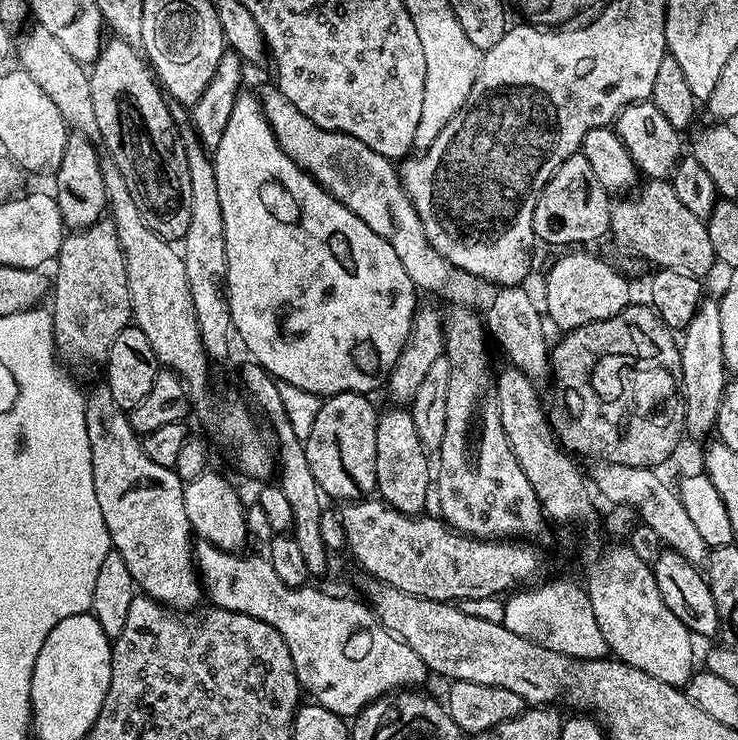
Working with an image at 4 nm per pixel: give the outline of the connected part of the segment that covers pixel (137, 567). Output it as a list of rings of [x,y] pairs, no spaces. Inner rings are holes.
[[[100,382],[100,385],[92,393],[90,391],[87,393],[84,402],[84,413],[86,414],[86,434],[90,438],[90,463],[94,466],[94,494],[98,494],[98,507],[102,509],[102,518],[106,521],[106,530],[112,539],[113,549],[122,554],[122,558],[134,578],[137,589],[143,595],[150,597],[151,600],[157,600],[159,604],[163,604],[169,610],[194,607],[199,600],[202,600],[202,585],[194,563],[194,533],[190,522],[186,518],[185,481],[178,478],[175,468],[158,466],[158,462],[153,462],[151,458],[146,458],[141,437],[130,426],[126,409],[118,406],[118,402],[114,402],[114,394],[110,394],[107,383]]]

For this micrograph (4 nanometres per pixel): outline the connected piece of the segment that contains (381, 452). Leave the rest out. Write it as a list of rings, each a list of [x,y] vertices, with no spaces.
[[[391,406],[392,408],[388,408],[379,413],[376,417],[376,421],[378,422],[378,454],[376,455],[376,492],[378,493],[379,499],[383,500],[385,504],[388,504],[394,510],[398,510],[399,512],[405,512],[407,516],[414,516],[425,511],[424,508],[428,504],[428,496],[430,500],[430,493],[434,488],[434,468],[428,465],[428,456],[429,453],[426,451],[424,447],[424,443],[422,442],[422,438],[418,438],[418,430],[414,430],[414,418],[412,417],[411,411],[407,407],[404,406]]]

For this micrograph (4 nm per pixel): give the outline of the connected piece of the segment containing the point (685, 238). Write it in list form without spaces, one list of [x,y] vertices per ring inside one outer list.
[[[645,179],[643,183],[631,194],[617,199],[620,201],[612,204],[611,239],[616,239],[626,251],[633,252],[634,255],[641,256],[644,260],[649,260],[656,268],[669,268],[678,270],[678,274],[690,274],[697,278],[704,278],[704,275],[711,270],[712,264],[717,263],[714,246],[710,246],[707,223],[688,207],[682,206],[668,180]]]

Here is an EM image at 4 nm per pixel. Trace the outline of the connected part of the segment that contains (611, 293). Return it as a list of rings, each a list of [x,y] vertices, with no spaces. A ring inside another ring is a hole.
[[[572,250],[569,256],[560,256],[548,272],[548,281],[544,284],[544,304],[546,316],[560,327],[561,333],[571,332],[578,326],[586,326],[590,322],[598,322],[618,314],[628,307],[628,280],[612,264],[607,264],[600,256],[591,256],[588,250]]]

